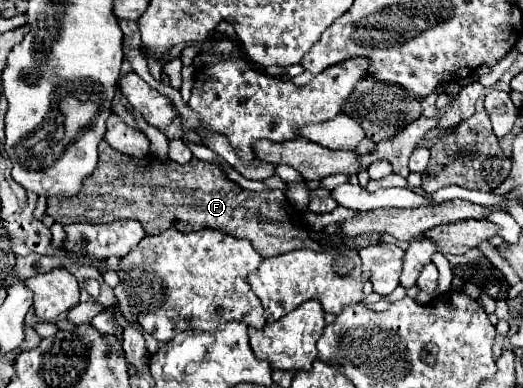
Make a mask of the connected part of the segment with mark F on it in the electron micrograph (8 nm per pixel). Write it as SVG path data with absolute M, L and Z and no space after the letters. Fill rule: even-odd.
M101 141L99 143L99 163L95 167L95 173L91 173L91 177L87 177L87 181L83 181L83 189L79 189L79 193L75 197L49 197L47 199L47 213L55 219L55 223L61 223L61 225L67 225L67 223L75 223L75 221L87 221L87 223L111 223L111 221L119 221L119 219L135 219L143 225L145 233L147 235L157 235L157 233L163 233L165 229L171 229L171 225L183 233L189 233L189 231L199 231L199 229L215 229L215 231L223 231L231 237L237 237L237 239L249 239L253 243L253 247L261 253L261 257L275 257L279 253L285 253L285 251L295 251L295 249L301 249L303 247L303 241L307 239L309 241L309 235L305 229L301 229L301 223L299 221L293 221L289 217L283 219L283 205L289 205L289 201L285 199L285 195L279 191L279 189L263 189L263 191L249 191L249 189L241 189L237 185L233 185L229 179L225 179L223 171L211 163L211 161L201 161L201 159L191 159L189 163L185 165L179 165L175 161L159 161L157 157L141 157L141 159L135 159L135 157L127 157L115 149L111 149L111 145L107 145L107 141Z

